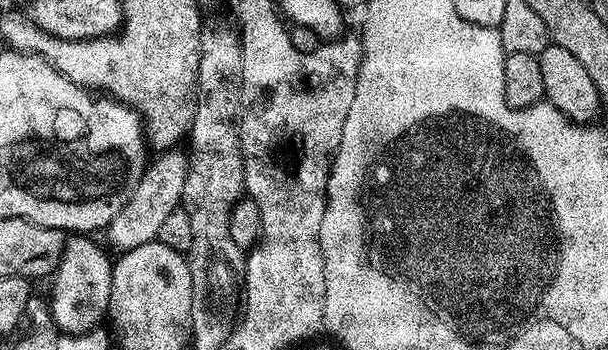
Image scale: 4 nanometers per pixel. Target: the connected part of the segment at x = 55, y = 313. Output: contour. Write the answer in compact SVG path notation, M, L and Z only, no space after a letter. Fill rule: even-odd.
M86 235L71 236L66 242L58 268L52 274L54 286L48 292L50 316L54 318L54 326L63 334L87 333L107 320L114 266L112 257L109 257L111 254L103 249Z

